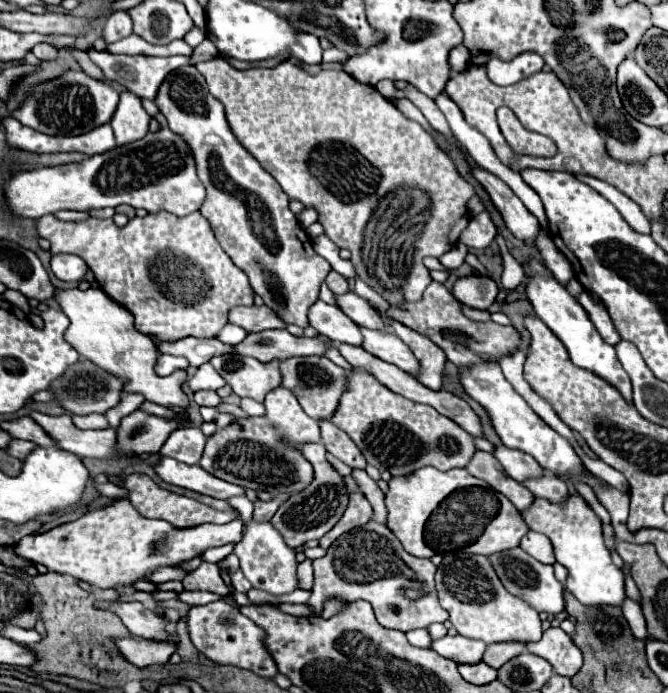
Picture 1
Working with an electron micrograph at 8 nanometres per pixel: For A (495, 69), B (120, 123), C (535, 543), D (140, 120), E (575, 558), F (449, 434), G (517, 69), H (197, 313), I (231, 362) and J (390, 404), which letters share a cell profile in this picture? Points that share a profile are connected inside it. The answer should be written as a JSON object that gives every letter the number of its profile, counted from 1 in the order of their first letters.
{"A":1,"B":2,"C":3,"D":2,"E":4,"F":5,"G":1,"H":6,"I":7,"J":5}

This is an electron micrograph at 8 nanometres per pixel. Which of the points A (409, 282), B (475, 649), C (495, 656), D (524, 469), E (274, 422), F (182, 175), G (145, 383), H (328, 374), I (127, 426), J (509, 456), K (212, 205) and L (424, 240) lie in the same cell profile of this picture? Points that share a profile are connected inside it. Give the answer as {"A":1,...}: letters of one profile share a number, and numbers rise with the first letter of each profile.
{"A":1,"B":2,"C":3,"D":4,"E":5,"F":6,"G":7,"H":8,"I":9,"J":4,"K":10,"L":1}

